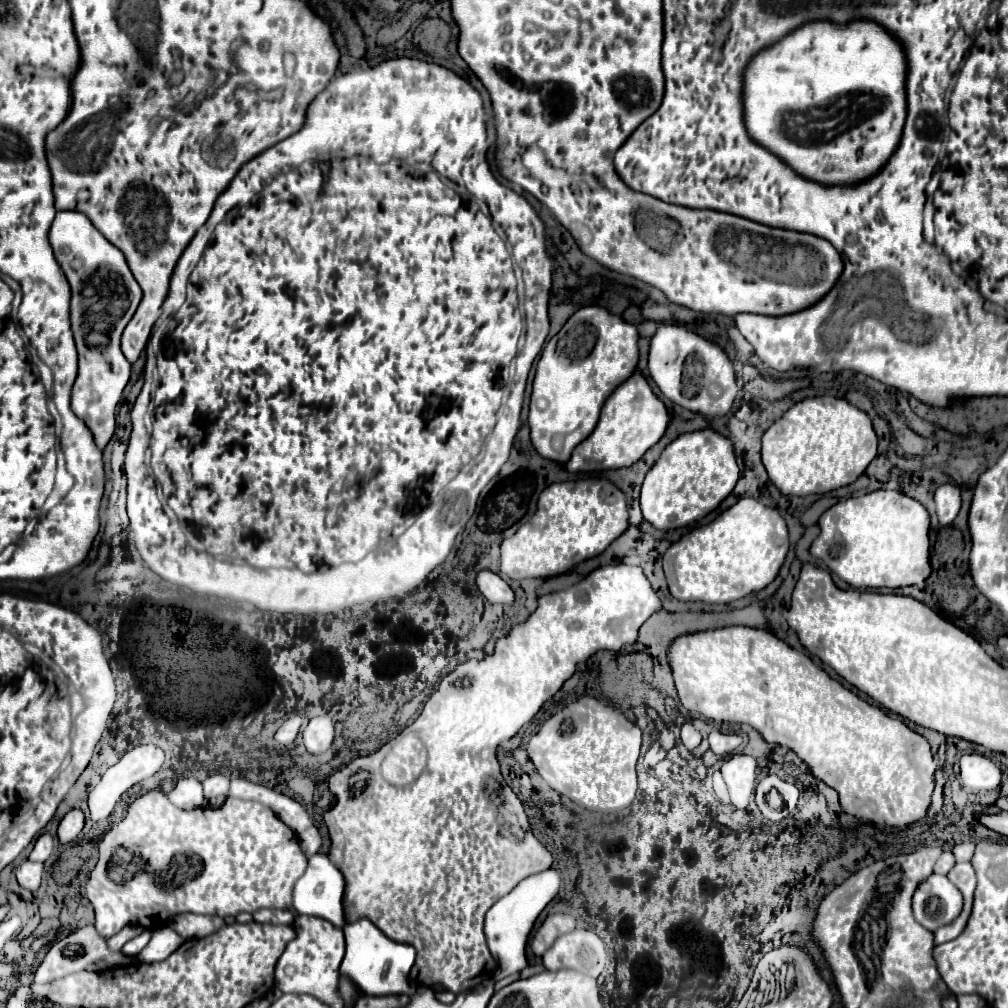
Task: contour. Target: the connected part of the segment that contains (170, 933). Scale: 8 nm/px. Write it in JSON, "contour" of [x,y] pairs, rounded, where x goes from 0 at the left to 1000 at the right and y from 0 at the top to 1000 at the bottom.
{"contour":[[[161,919],[151,925],[151,933],[147,938],[137,946],[139,954],[161,954],[165,952],[179,937],[183,935],[181,929],[177,929],[171,921]]]}

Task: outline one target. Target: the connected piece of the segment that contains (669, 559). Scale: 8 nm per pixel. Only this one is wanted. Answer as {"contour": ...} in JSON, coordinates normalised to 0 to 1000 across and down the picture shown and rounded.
{"contour":[[[734,494],[726,504],[718,506],[710,516],[700,522],[692,522],[669,538],[657,552],[657,563],[661,569],[663,585],[677,597],[700,597],[700,599],[724,599],[746,587],[760,583],[772,569],[782,548],[782,526],[778,514],[770,504],[762,504],[748,494]]]}

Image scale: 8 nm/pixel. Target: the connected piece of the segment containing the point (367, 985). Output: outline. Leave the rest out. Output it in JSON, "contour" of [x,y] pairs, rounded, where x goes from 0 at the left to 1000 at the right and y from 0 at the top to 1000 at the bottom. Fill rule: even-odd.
{"contour":[[[357,911],[353,915],[345,915],[340,920],[342,930],[342,947],[338,954],[337,965],[347,969],[361,986],[369,988],[383,988],[383,986],[404,986],[409,988],[414,982],[414,975],[407,970],[407,961],[413,950],[413,942],[405,937],[397,937],[387,933],[381,925],[373,923],[373,919],[365,911]]]}

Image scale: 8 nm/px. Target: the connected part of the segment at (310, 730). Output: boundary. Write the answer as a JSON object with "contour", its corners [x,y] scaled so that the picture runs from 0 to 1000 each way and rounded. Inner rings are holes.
{"contour":[[[313,710],[306,716],[306,720],[300,726],[302,740],[308,748],[319,748],[327,742],[331,734],[331,718],[325,710]]]}

